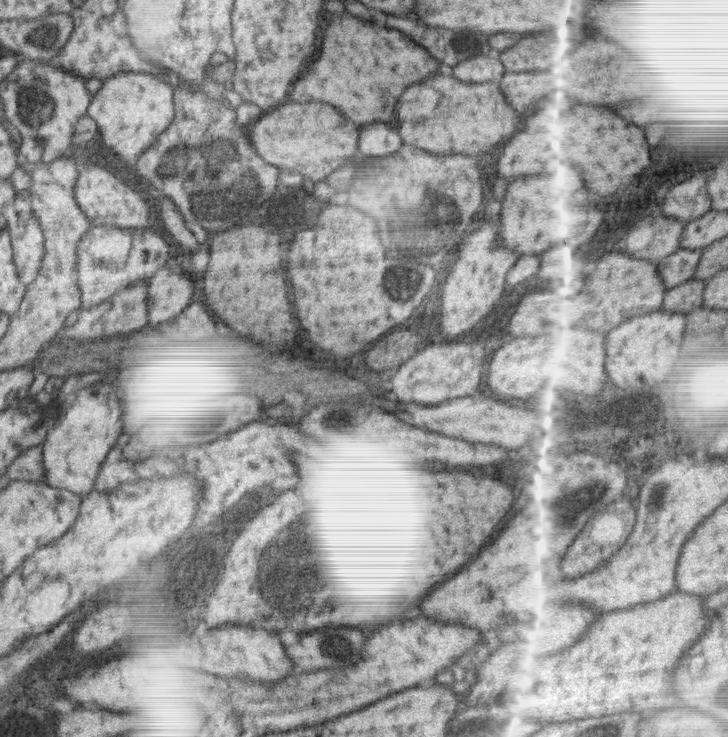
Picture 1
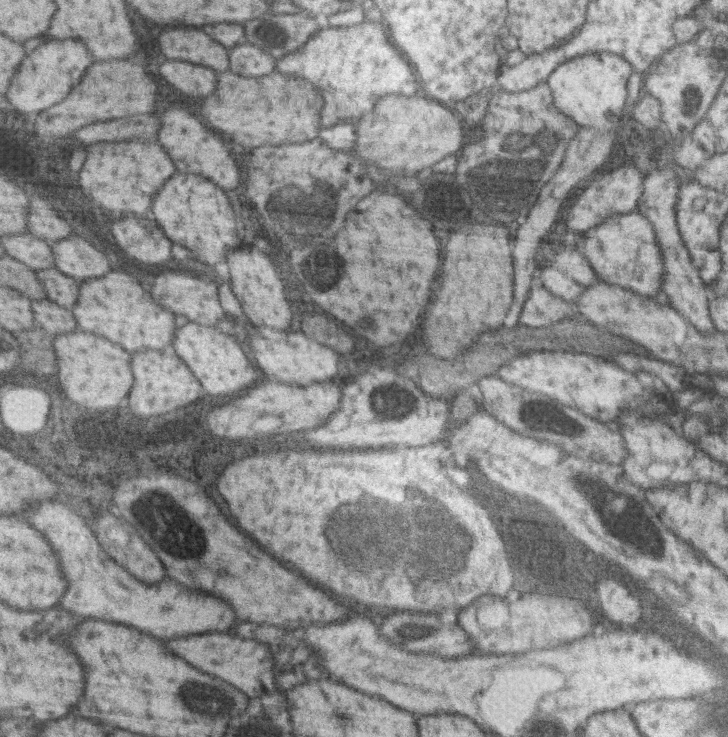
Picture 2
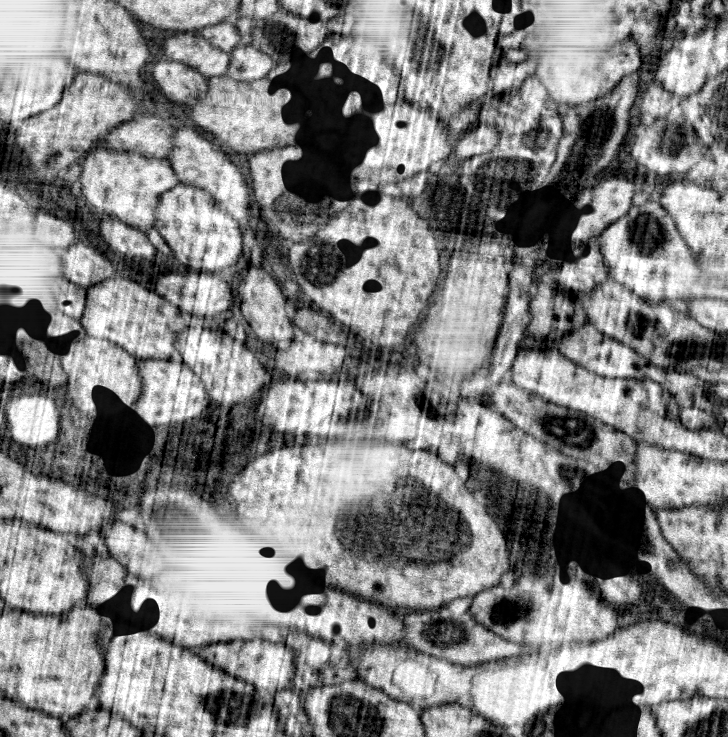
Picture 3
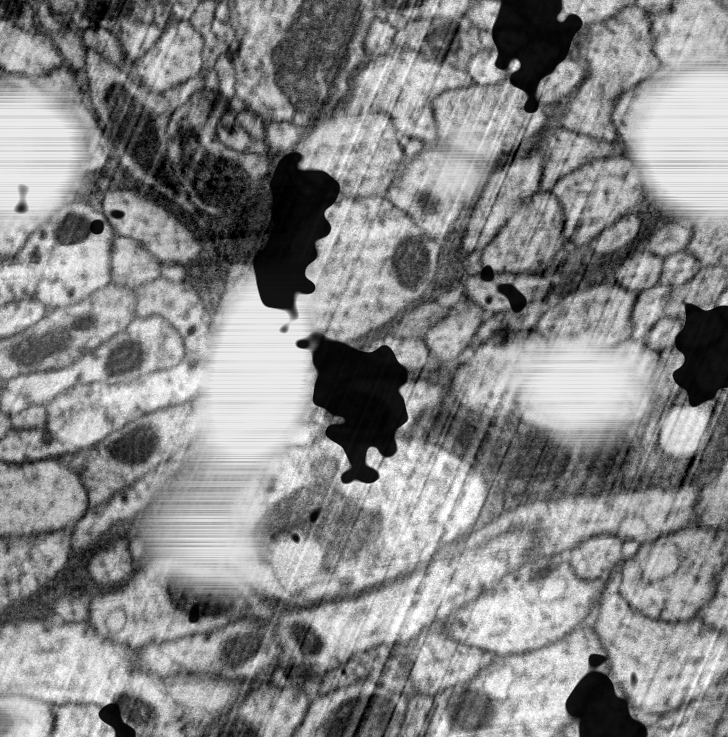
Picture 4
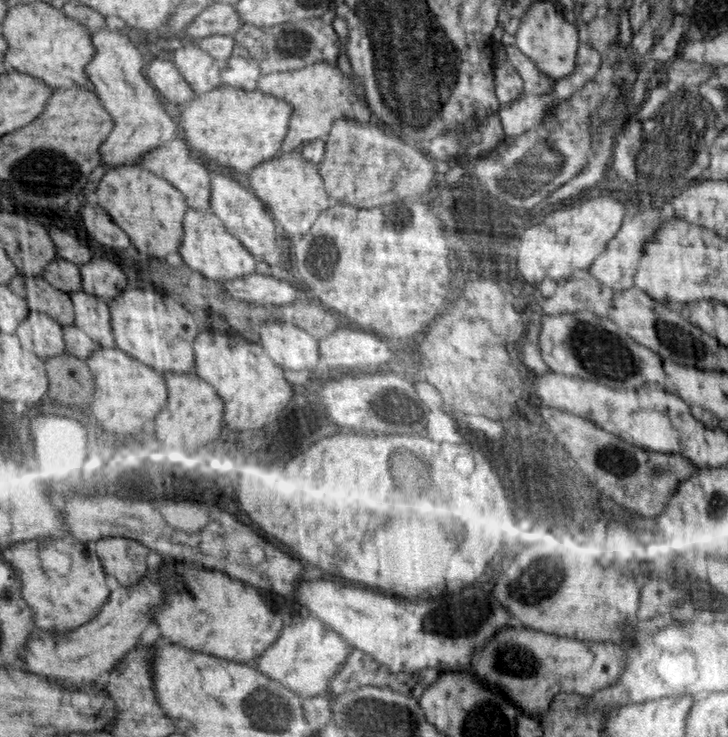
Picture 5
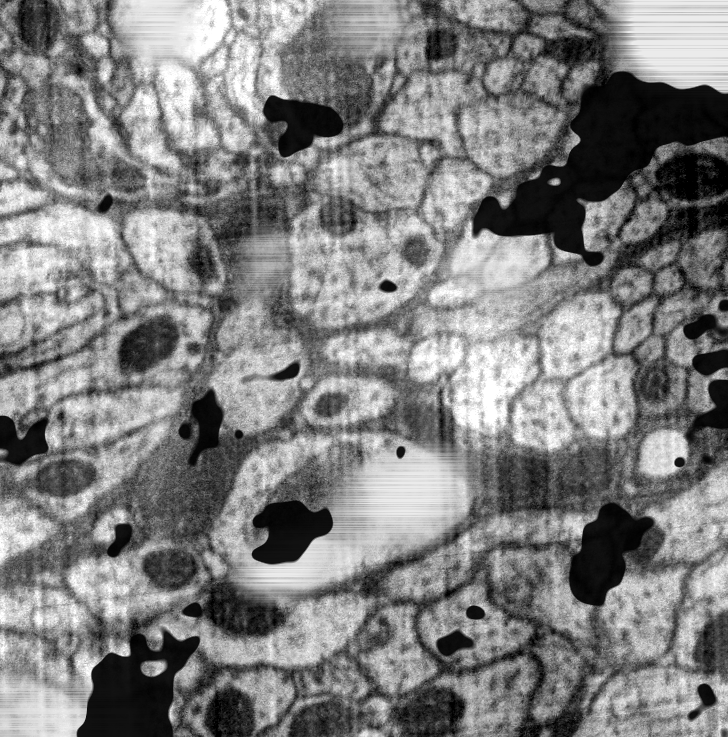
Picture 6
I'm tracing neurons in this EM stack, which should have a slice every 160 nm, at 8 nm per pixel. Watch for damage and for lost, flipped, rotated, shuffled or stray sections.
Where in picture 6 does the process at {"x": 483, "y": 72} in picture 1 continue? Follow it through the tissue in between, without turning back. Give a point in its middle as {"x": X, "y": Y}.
{"x": 505, "y": 75}

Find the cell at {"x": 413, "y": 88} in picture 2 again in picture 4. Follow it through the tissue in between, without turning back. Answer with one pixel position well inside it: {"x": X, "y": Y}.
{"x": 404, "y": 85}

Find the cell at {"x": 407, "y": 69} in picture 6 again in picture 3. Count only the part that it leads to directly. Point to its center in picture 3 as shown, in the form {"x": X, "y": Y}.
{"x": 284, "y": 37}

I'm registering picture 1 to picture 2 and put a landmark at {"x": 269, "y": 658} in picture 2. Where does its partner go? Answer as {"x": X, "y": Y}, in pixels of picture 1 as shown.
{"x": 457, "y": 671}

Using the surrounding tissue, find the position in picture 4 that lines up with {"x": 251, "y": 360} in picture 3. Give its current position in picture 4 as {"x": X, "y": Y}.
{"x": 476, "y": 360}

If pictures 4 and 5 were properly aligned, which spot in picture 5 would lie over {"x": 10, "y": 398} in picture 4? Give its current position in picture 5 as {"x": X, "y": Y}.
{"x": 725, "y": 399}

